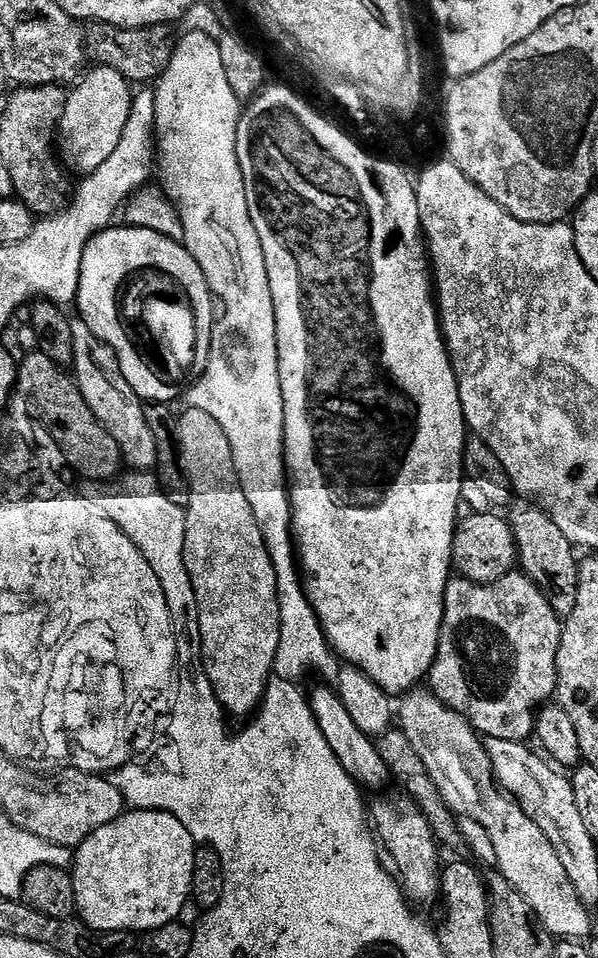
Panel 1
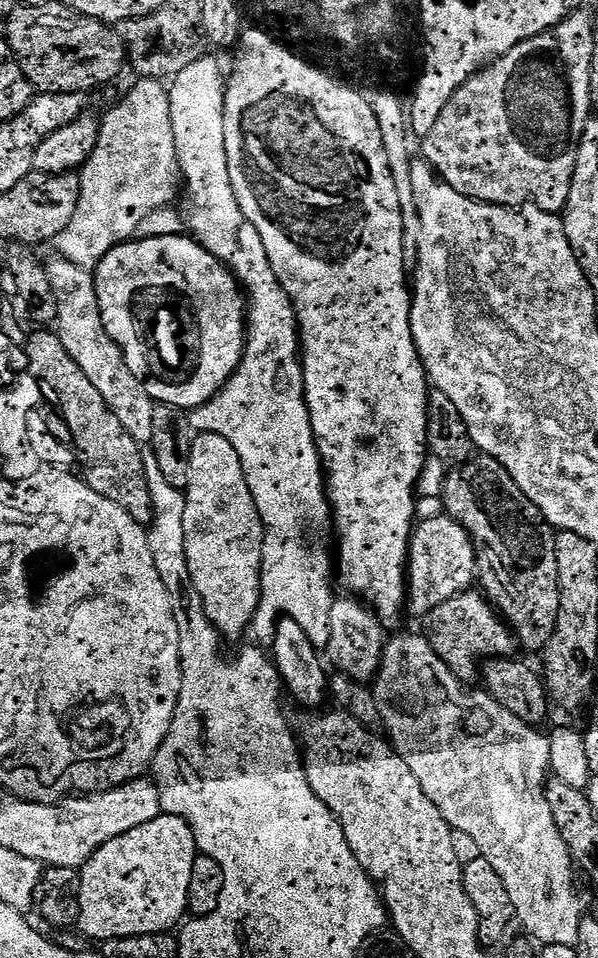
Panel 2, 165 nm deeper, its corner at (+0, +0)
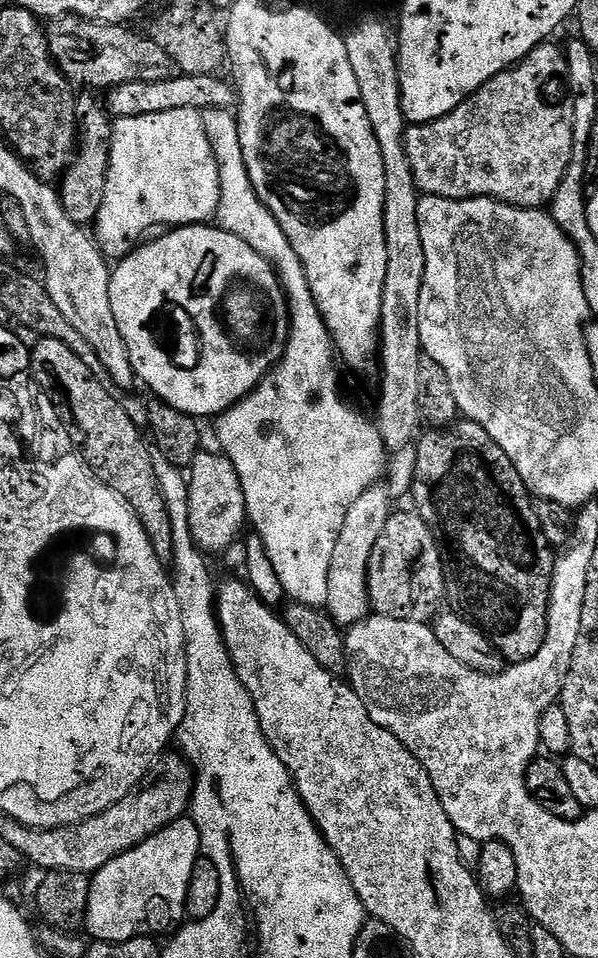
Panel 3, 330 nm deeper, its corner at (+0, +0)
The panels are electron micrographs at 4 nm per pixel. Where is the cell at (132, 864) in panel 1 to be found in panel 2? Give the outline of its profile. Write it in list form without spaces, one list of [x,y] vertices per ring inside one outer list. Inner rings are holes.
[[[161,814],[148,824],[138,826],[108,842],[83,861],[78,872],[78,928],[89,941],[103,942],[131,936],[159,936],[160,928],[175,929],[185,915],[185,884],[188,871],[197,867],[193,861],[196,839],[186,821]]]

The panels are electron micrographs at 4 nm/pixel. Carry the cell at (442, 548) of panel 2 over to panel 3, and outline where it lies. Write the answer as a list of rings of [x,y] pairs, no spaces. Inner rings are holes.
[[[412,512],[392,514],[378,542],[374,543],[368,566],[368,598],[375,615],[428,624],[446,600],[446,560],[440,557],[436,533],[423,516]]]

